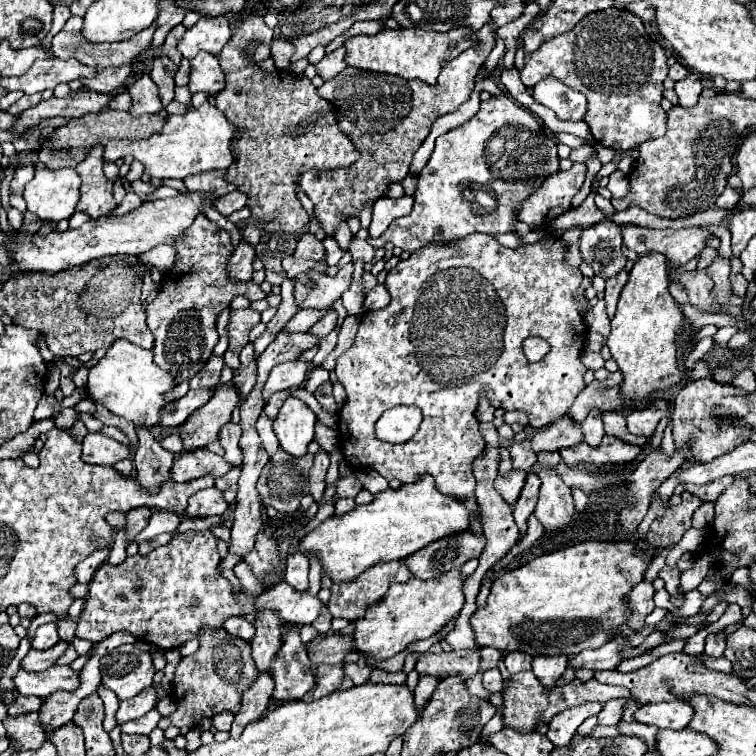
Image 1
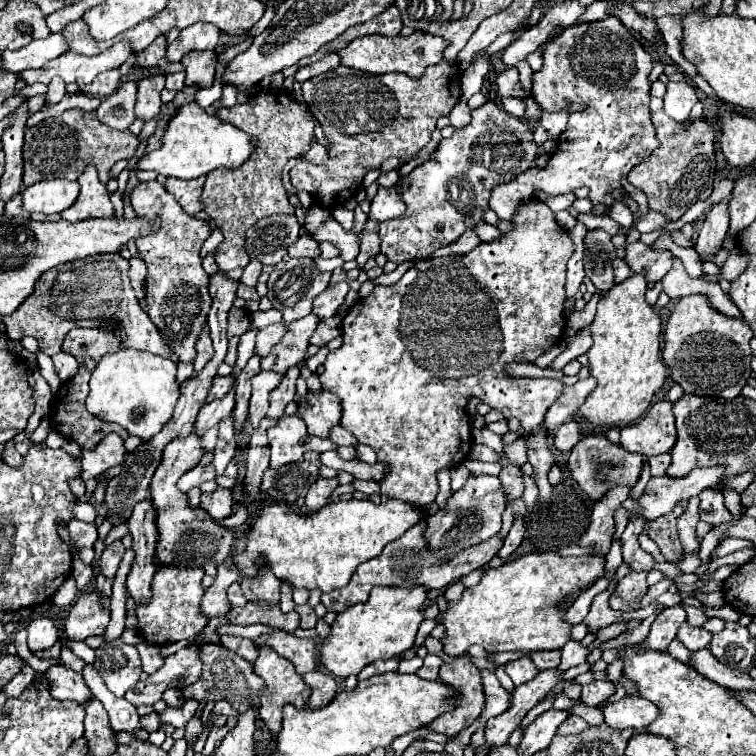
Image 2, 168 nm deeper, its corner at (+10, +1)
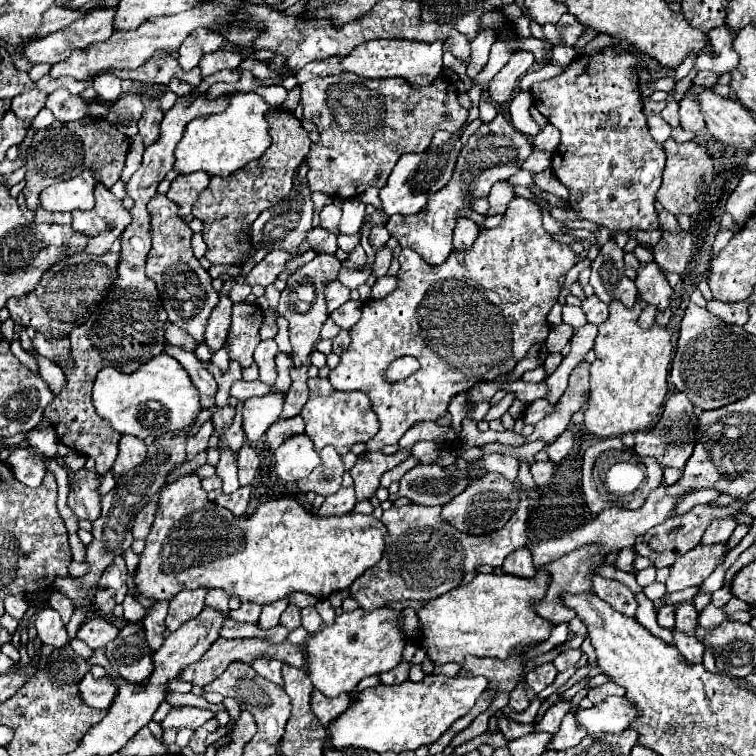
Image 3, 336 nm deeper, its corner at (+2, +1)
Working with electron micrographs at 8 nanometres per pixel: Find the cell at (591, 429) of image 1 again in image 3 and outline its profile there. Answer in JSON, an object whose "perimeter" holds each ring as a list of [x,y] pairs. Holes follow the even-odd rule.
{"perimeter":[[[568,428],[568,430],[564,430],[550,446],[546,446],[544,452],[548,454],[548,458],[550,458],[552,464],[558,464],[558,462],[570,452],[572,444],[574,444],[574,434],[572,434],[572,430]]]}

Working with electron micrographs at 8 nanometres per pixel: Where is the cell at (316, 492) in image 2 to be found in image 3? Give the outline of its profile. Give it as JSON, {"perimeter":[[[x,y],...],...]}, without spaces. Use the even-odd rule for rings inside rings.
{"perimeter":[[[352,486],[350,488],[340,488],[336,494],[326,498],[326,502],[320,506],[318,514],[320,516],[342,516],[342,514],[352,512],[354,504],[356,504],[356,496],[354,496]]]}

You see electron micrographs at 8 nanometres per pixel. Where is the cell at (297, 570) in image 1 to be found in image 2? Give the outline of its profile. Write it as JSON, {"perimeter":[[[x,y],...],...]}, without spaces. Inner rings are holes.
{"perimeter":[[[282,582],[282,596],[280,596],[280,608],[282,612],[290,612],[294,608],[292,600],[292,586],[288,582]]]}

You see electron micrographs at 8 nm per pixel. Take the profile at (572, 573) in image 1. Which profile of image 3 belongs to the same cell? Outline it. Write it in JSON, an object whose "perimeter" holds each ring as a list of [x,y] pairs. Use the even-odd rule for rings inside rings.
{"perimeter":[[[536,570],[536,576],[530,580],[510,574],[478,574],[470,584],[456,586],[418,610],[420,648],[426,650],[434,666],[442,666],[446,662],[462,664],[468,654],[506,660],[518,644],[528,646],[530,642],[548,640],[552,624],[532,610],[532,602],[544,598],[548,582],[550,576],[542,570]]]}

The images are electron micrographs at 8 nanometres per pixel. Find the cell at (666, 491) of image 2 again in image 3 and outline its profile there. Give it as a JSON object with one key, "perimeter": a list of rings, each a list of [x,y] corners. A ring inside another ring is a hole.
{"perimeter":[[[660,486],[660,488],[656,488],[656,490],[646,498],[644,506],[638,508],[638,510],[606,508],[606,510],[602,510],[592,522],[582,524],[582,526],[578,526],[576,530],[570,530],[570,532],[566,532],[566,534],[562,534],[562,536],[556,536],[556,538],[540,540],[536,546],[530,548],[530,552],[532,552],[532,562],[534,562],[536,568],[542,568],[542,566],[546,566],[546,564],[550,564],[550,562],[554,562],[554,560],[558,560],[558,558],[570,554],[572,550],[582,548],[582,546],[588,546],[588,544],[596,544],[596,546],[602,550],[602,554],[606,554],[606,556],[612,554],[612,552],[616,552],[616,550],[620,552],[620,550],[624,550],[624,548],[628,548],[628,546],[634,546],[634,540],[636,540],[640,534],[646,534],[652,526],[662,524],[662,522],[670,516],[670,512],[674,510],[674,506],[676,506],[678,502],[680,502],[678,496],[668,496],[666,490],[664,490],[664,486]]]}

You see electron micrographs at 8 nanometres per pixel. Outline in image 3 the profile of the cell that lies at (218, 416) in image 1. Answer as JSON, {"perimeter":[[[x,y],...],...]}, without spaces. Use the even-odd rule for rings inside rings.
{"perimeter":[[[188,474],[160,492],[158,510],[150,534],[144,540],[146,546],[134,574],[132,596],[170,600],[184,588],[222,588],[228,596],[236,596],[240,602],[256,602],[260,606],[286,598],[292,592],[306,592],[324,600],[334,592],[350,588],[356,578],[378,564],[384,550],[384,534],[386,526],[382,526],[382,522],[374,516],[352,512],[322,518],[308,514],[292,498],[264,502],[252,516],[236,518],[230,510],[210,502],[200,486],[200,478],[196,474]]]}

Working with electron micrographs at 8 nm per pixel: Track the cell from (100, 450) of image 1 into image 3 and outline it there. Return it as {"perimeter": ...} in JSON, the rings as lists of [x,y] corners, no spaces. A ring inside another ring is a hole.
{"perimeter":[[[122,436],[120,440],[120,452],[118,458],[112,466],[112,470],[116,474],[128,474],[130,470],[134,470],[138,464],[142,464],[146,460],[146,444],[140,438],[134,436]]]}

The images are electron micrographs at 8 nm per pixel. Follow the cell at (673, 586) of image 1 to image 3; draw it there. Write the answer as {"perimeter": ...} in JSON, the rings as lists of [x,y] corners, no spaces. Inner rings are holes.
{"perimeter":[[[624,548],[622,552],[618,552],[618,558],[616,558],[616,568],[618,568],[618,570],[624,570],[624,572],[634,570],[632,562],[634,562],[634,552],[632,552],[632,548]]]}

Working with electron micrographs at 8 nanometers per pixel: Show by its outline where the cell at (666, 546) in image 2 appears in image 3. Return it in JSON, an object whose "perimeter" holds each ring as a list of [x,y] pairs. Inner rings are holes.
{"perimeter":[[[740,500],[740,502],[732,502],[730,506],[724,508],[712,508],[712,506],[694,506],[688,514],[684,516],[676,516],[676,518],[668,518],[666,522],[654,526],[652,530],[648,530],[642,538],[638,538],[638,542],[634,544],[636,552],[644,558],[648,558],[656,568],[664,568],[670,566],[678,556],[686,554],[688,550],[696,548],[702,540],[702,534],[706,532],[706,528],[710,526],[710,522],[714,518],[734,518],[748,502]]]}

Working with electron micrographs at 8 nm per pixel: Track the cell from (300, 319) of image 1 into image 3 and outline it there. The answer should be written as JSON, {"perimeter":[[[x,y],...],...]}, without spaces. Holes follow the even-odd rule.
{"perimeter":[[[262,340],[256,350],[254,350],[254,362],[258,364],[258,370],[260,370],[260,382],[268,384],[268,386],[274,386],[276,384],[276,364],[274,364],[274,358],[278,354],[278,346],[274,340]]]}

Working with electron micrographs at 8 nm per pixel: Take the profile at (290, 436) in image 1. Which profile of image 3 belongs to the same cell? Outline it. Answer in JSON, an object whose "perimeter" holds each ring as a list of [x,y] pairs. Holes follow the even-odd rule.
{"perimeter":[[[306,434],[288,438],[276,452],[276,474],[290,484],[306,478],[316,466],[320,466],[320,456]]]}

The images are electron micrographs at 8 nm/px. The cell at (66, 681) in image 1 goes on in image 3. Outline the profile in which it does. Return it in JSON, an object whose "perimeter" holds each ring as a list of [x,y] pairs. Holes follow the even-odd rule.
{"perimeter":[[[86,674],[84,680],[80,682],[80,696],[84,704],[96,710],[108,710],[116,698],[116,692],[118,692],[118,684],[112,682],[108,676],[96,680],[90,674]]]}

